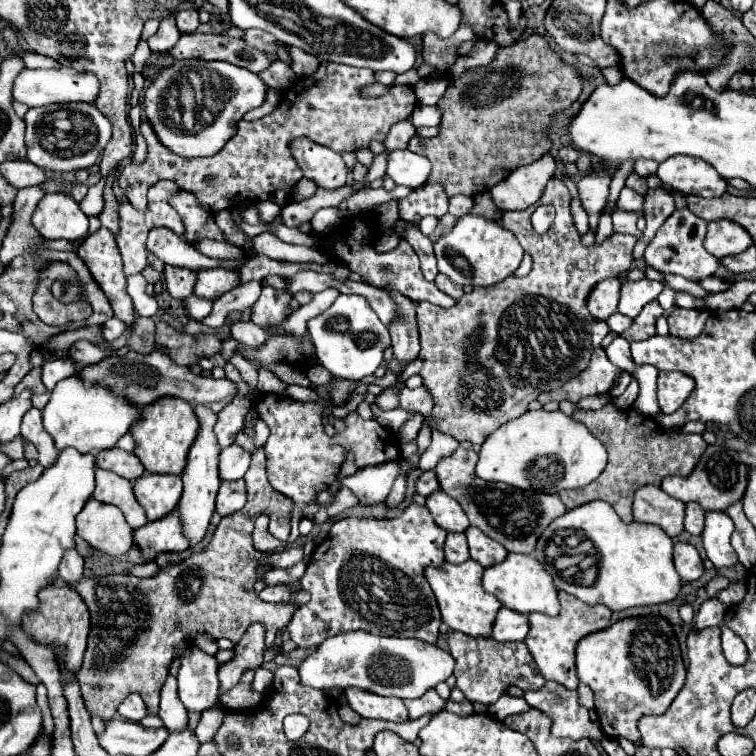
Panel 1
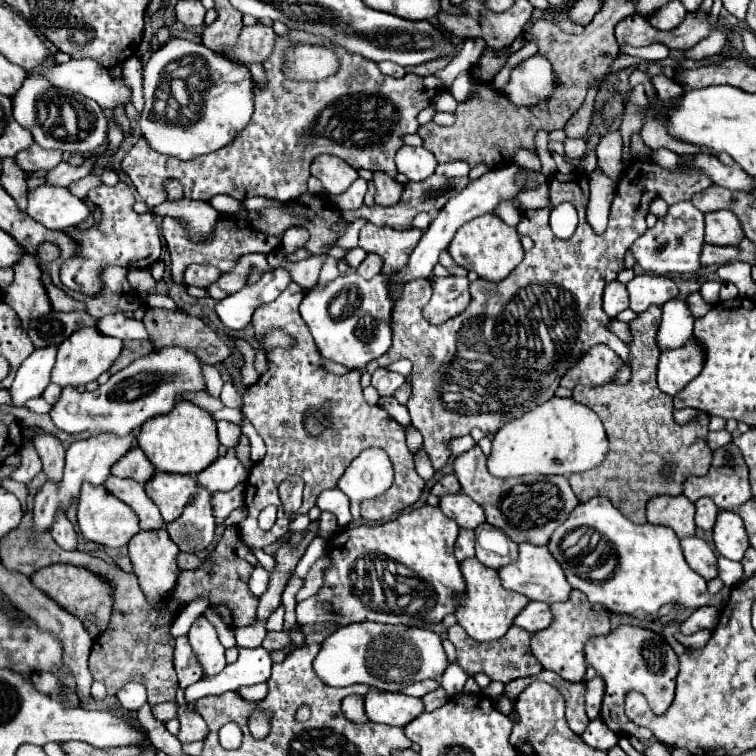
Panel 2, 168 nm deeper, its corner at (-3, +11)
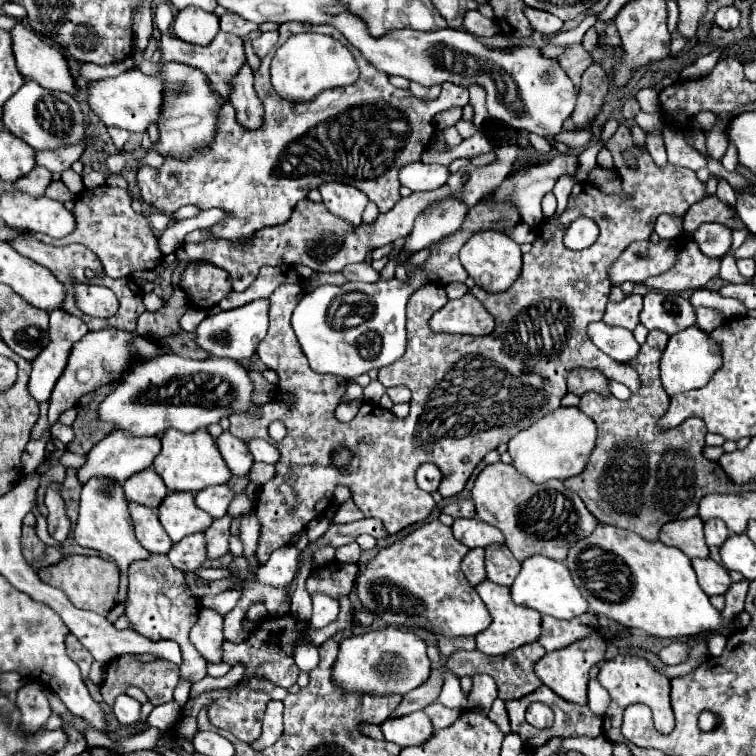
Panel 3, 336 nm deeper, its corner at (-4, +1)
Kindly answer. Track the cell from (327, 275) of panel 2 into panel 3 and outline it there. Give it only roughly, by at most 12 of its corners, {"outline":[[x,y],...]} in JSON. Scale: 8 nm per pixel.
{"outline":[[366,261],[342,271],[348,281],[376,283],[380,273]]}

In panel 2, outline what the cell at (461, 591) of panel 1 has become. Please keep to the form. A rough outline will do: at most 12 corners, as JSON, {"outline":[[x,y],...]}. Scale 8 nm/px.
{"outline":[[461,561],[457,623],[475,641],[507,633],[529,599],[497,571]]}

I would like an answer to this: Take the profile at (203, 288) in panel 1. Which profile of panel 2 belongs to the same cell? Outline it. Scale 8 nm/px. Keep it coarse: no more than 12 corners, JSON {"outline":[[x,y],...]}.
{"outline":[[263,253],[243,255],[207,287],[213,299],[237,293],[251,267],[271,269]]}

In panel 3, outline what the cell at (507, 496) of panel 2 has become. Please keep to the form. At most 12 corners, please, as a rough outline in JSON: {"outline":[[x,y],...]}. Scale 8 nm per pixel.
{"outline":[[488,465],[476,515],[518,561],[566,561],[598,527],[562,481]]}

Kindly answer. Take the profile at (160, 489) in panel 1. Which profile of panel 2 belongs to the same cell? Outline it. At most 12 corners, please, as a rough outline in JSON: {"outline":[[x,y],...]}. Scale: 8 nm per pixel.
{"outline":[[155,471],[145,493],[165,523],[193,497],[193,475]]}

